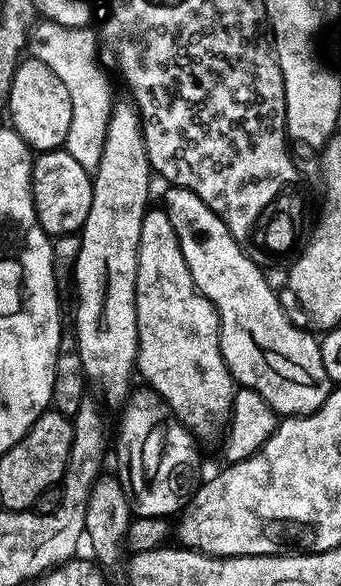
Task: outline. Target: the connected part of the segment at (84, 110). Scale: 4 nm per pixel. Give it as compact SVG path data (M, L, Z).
M45 19L35 23L27 46L28 54L43 61L43 65L47 65L51 73L63 81L63 85L67 85L67 93L71 93L71 129L67 129L64 150L83 169L99 165L103 141L107 135L109 110L115 101L115 95L109 92L109 79L104 69L96 63L99 35L93 30L92 26L68 27Z

